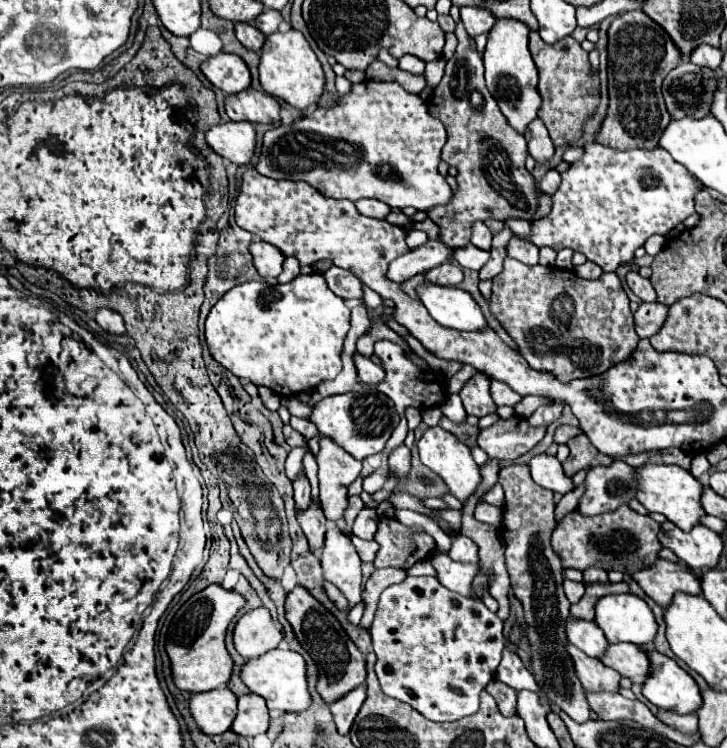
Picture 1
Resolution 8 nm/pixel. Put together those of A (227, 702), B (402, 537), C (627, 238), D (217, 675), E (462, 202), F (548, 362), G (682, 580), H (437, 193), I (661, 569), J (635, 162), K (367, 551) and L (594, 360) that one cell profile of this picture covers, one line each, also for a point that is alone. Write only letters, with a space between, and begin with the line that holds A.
A
B
C J
D
E
F L
G I
H
K

